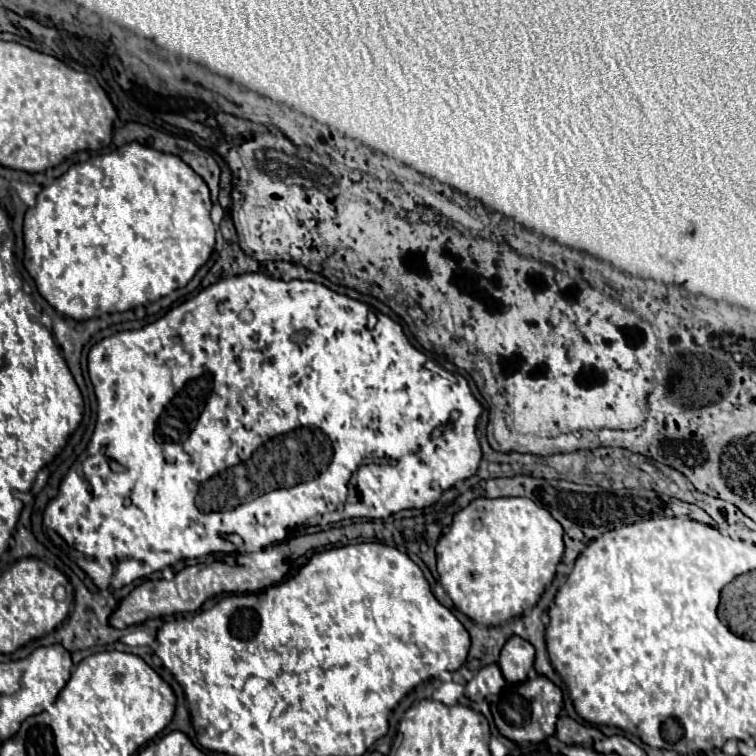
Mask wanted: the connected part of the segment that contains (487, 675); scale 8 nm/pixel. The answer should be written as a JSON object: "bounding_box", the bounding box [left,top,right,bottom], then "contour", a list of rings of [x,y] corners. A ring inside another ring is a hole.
{"bounding_box":[464,664,506,700],"contour":[[[496,664],[484,666],[470,682],[464,686],[464,694],[470,700],[482,700],[488,694],[498,694],[506,686],[506,680]]]}

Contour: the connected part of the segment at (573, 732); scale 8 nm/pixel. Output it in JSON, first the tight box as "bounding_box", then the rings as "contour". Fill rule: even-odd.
{"bounding_box":[556,714,604,748],"contour":[[[560,714],[556,722],[556,738],[564,744],[580,744],[590,748],[594,742],[603,739],[604,735],[594,726],[579,724],[566,714]]]}

